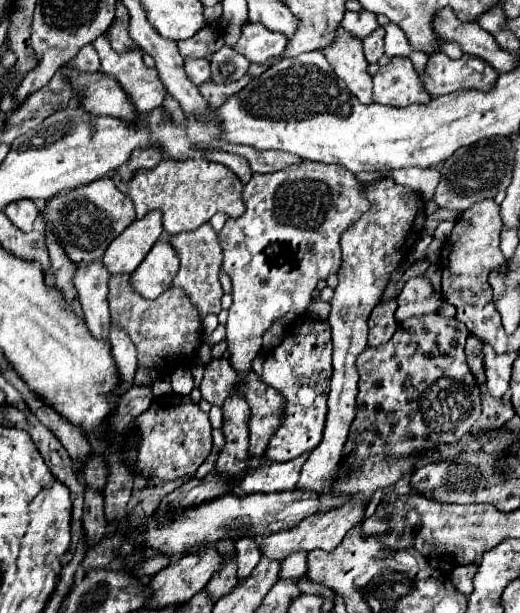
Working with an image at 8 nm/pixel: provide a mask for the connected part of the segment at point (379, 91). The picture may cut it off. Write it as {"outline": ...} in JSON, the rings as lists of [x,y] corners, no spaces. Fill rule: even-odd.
{"outline":[[[395,56],[387,66],[381,66],[373,76],[373,102],[389,106],[427,104],[429,92],[423,88],[419,74],[415,72],[407,56]]]}

